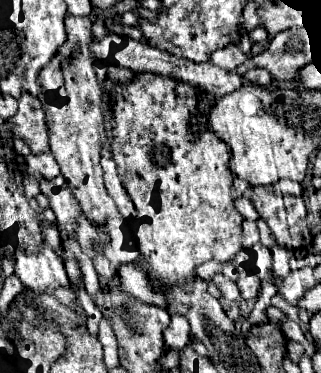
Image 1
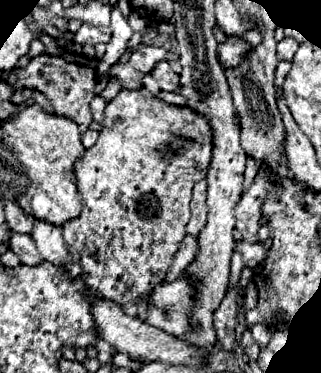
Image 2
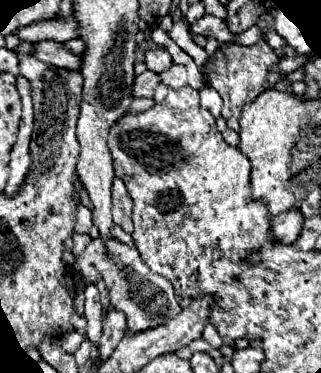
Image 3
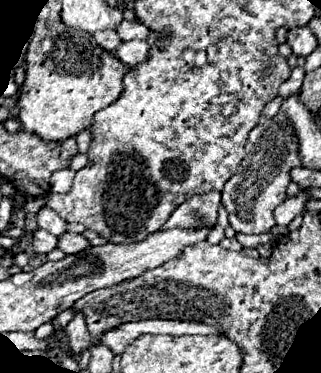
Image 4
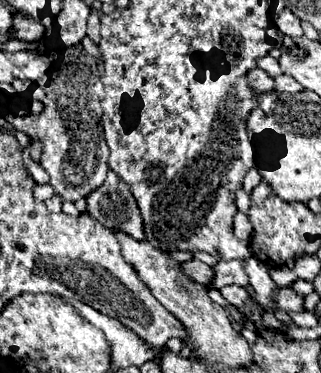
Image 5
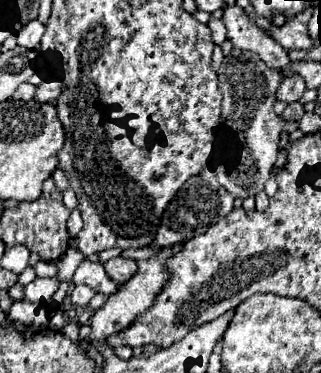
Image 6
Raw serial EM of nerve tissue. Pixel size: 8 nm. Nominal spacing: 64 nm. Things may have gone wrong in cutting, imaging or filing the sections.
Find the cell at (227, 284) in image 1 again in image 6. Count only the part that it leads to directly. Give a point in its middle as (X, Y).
(118, 269)

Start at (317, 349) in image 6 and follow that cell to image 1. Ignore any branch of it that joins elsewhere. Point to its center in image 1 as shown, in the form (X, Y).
(79, 372)

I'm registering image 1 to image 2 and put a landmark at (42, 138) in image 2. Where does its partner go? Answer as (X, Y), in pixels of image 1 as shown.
(280, 160)

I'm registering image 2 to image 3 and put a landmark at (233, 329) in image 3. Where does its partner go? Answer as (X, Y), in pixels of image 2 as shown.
(88, 345)

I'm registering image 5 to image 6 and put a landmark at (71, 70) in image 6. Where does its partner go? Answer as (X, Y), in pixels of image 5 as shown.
(249, 63)

